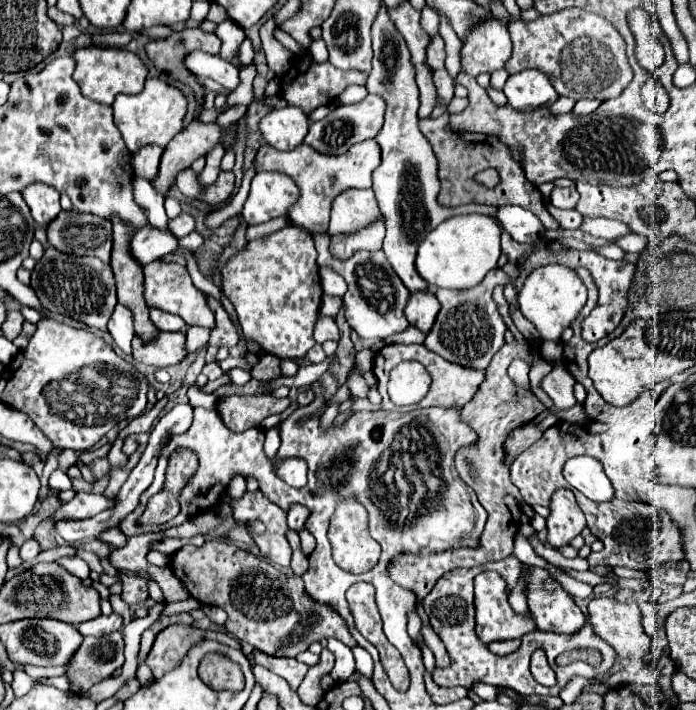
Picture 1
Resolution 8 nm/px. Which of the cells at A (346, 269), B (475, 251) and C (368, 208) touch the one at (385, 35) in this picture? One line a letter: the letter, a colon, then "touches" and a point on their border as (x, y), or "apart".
A: touches (395, 271)
B: touches (434, 228)
C: touches (377, 201)

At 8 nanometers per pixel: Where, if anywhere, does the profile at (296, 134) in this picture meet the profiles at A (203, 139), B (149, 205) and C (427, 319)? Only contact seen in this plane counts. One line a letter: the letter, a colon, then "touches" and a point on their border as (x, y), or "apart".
A: apart
B: apart
C: apart

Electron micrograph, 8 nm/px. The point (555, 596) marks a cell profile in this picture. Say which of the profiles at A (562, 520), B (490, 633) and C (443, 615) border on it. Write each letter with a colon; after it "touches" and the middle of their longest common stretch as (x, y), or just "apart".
A: apart
B: touches (533, 619)
C: touches (560, 632)

